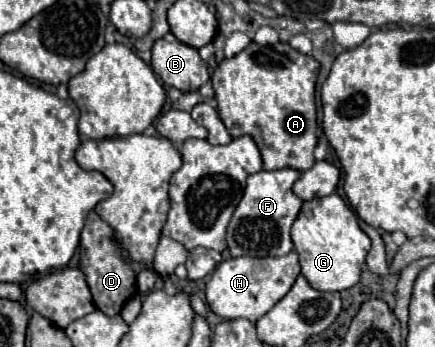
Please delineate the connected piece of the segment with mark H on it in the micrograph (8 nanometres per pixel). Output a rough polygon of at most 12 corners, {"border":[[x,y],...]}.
{"border":[[297,252],[223,260],[205,286],[221,318],[257,322],[299,276]]}

